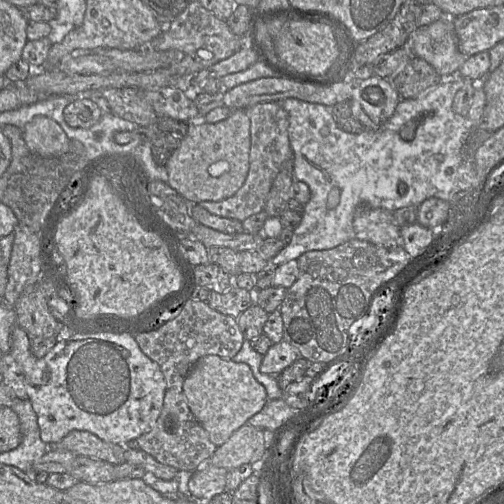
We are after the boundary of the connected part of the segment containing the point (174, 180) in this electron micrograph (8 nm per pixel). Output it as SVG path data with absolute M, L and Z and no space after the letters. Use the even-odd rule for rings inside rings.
M231 109L230 116L217 123L190 123L186 136L165 164L168 185L190 205L221 201L233 196L244 184L249 171L250 119L245 109Z

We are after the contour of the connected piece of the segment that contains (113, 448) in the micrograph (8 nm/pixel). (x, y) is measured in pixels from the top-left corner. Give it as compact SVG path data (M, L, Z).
M74 430L60 442L48 446L50 449L63 449L77 456L86 456L109 462L113 465L125 463L126 446L105 442L88 431Z

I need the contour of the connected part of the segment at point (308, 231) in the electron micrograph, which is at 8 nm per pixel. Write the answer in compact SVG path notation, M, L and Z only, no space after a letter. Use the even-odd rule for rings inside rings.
M459 74L442 77L438 85L418 97L401 99L393 115L378 130L366 129L360 134L340 129L330 106L293 97L274 101L278 102L288 115L294 177L309 186L311 198L305 204L301 223L294 229L291 241L269 262L274 266L280 266L290 260L297 260L305 252L332 249L354 239L353 219L359 206L382 208L393 212L406 206L418 207L431 197L449 202L454 195L463 190L479 190L475 153L495 132L488 132L481 128L481 123L474 123L467 116L453 111L453 99L462 87L462 78ZM428 113L433 114L418 125L412 141L405 141L400 137L398 132L404 125Z

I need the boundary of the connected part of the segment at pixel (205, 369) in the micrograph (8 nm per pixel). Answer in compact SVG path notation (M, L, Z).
M206 355L196 361L185 377L183 392L191 412L217 447L223 445L236 430L260 412L268 401L265 387L255 378L248 364L217 355Z

